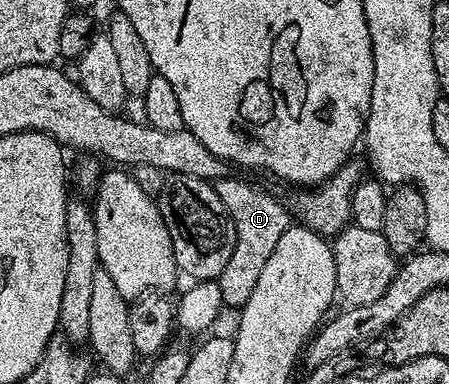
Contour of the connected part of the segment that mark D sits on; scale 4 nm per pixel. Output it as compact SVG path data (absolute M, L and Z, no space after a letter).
M227 177L217 180L214 188L220 201L224 201L230 210L230 216L236 225L236 249L232 249L232 257L228 260L228 265L224 265L224 273L218 276L216 282L222 293L223 304L227 308L240 309L252 297L252 289L256 289L256 281L260 281L264 265L270 263L280 237L291 230L292 215L287 204L285 207L276 196L269 195L264 188L257 187L246 179Z

